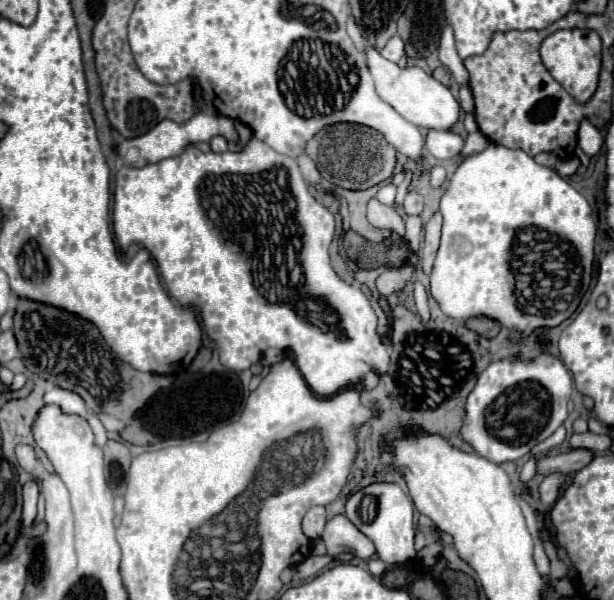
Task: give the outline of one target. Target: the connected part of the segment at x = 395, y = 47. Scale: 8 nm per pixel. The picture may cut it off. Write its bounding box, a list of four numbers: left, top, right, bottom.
[381,35,405,61]

